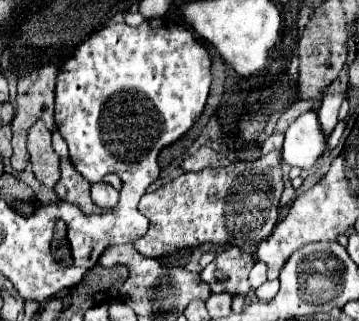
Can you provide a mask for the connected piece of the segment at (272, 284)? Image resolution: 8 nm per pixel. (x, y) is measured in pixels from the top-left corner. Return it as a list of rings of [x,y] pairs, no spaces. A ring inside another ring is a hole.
[[[266,281],[262,287],[258,287],[256,291],[256,297],[260,299],[260,301],[272,301],[274,297],[276,297],[276,293],[278,293],[278,281]]]

